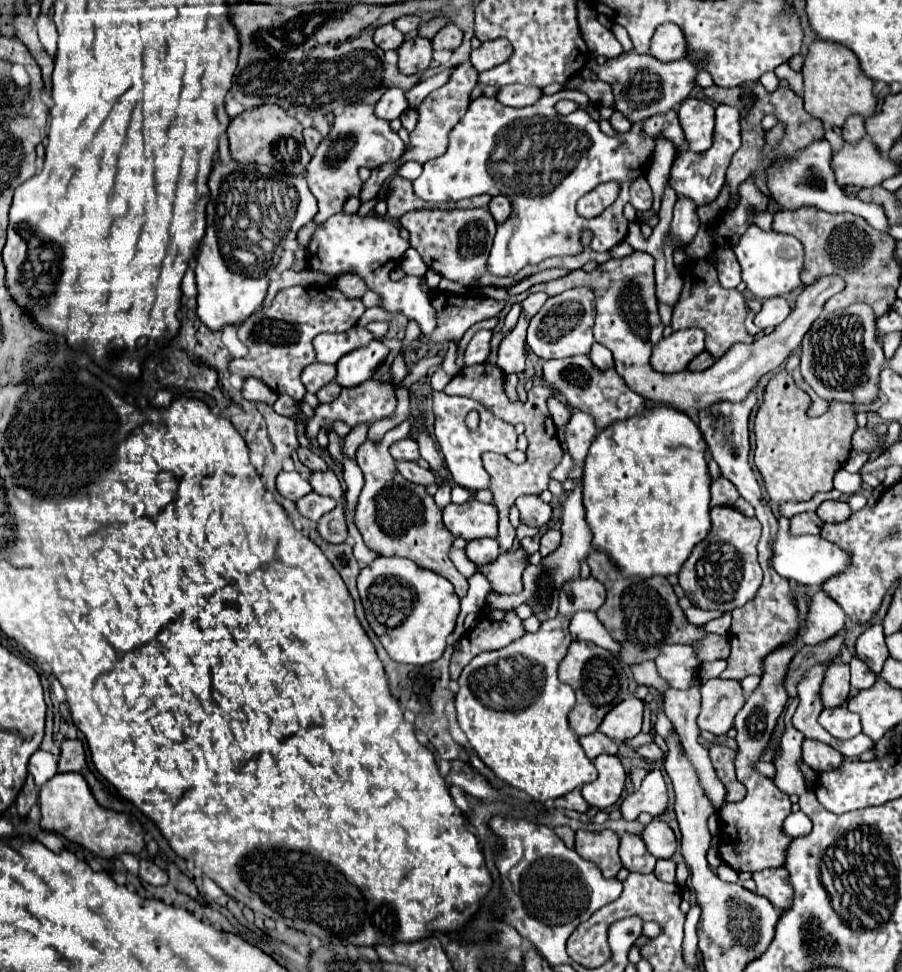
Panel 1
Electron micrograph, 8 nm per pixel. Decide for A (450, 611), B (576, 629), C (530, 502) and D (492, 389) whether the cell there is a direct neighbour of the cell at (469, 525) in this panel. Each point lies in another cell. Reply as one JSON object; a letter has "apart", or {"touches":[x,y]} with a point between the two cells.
{"A":"apart","B":"apart","C":"apart","D":{"touches":[498,519]}}

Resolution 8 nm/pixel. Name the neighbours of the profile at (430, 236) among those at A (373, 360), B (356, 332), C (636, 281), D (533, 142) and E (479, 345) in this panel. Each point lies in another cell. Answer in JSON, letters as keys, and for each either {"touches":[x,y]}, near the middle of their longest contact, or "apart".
{"A":"apart","B":"apart","C":{"touches":[489,285]},"D":{"touches":[525,265]},"E":"apart"}

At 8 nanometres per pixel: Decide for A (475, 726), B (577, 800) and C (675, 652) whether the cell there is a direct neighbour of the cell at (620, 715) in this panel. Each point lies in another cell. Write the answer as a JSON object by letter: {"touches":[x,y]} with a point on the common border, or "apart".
{"A":"apart","B":"apart","C":"apart"}

